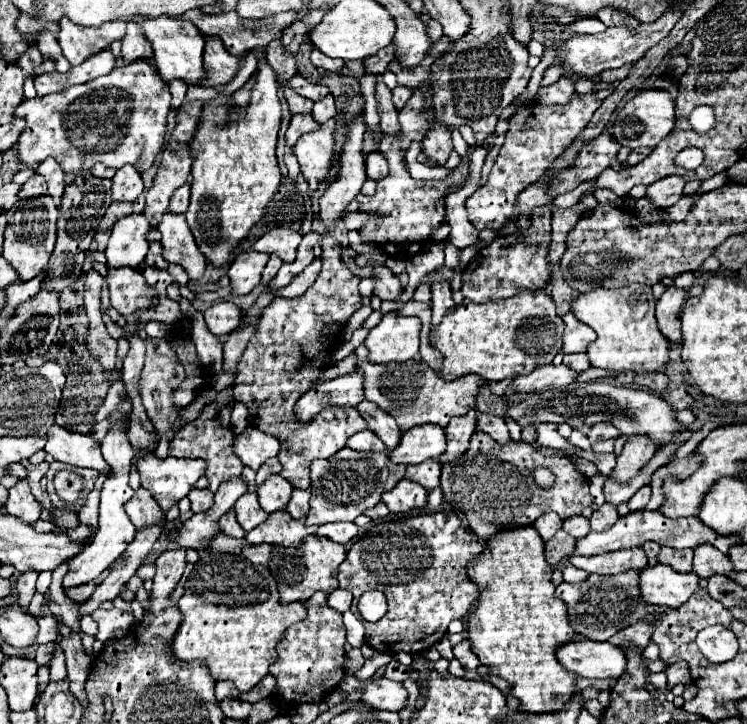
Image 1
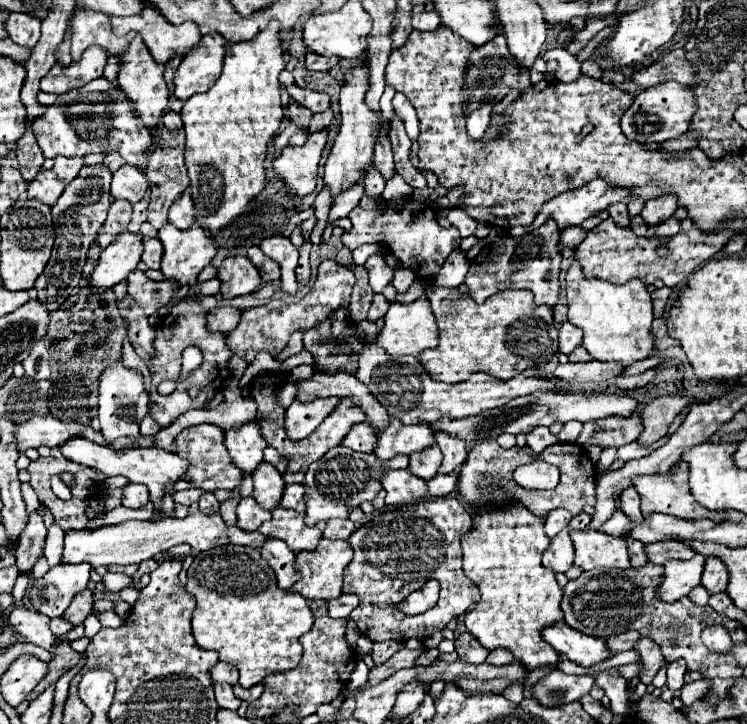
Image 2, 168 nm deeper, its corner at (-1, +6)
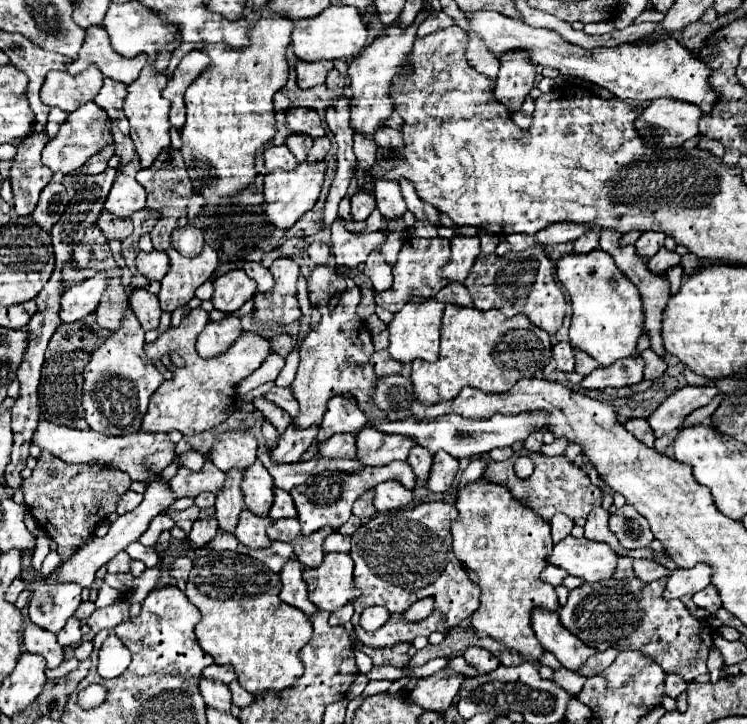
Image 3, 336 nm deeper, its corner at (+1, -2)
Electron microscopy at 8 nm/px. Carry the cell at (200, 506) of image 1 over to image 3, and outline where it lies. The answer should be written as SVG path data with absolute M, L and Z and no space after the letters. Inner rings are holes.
M215 516L199 518L199 520L193 524L191 532L189 532L189 540L195 542L195 544L193 544L195 548L201 548L201 546L205 546L205 544L217 534L217 530L219 530L219 526L217 526Z

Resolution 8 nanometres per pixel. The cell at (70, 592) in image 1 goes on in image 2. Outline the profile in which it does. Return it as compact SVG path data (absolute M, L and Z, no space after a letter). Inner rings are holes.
M83 590L83 592L79 592L79 594L73 598L73 602L71 602L71 606L65 610L63 618L69 620L73 626L79 626L79 624L83 624L83 620L89 616L91 606L93 606L93 594L91 594L91 590Z

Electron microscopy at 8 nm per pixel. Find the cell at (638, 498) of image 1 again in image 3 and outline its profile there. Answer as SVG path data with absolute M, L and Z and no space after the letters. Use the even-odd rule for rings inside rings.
M625 504L611 514L609 528L613 528L613 534L619 538L619 544L627 550L647 548L653 540L649 524L631 504Z

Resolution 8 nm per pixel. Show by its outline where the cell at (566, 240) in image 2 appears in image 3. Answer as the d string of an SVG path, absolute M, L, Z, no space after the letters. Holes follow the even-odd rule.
M589 230L587 234L583 234L581 238L577 238L573 242L573 250L579 254L587 254L595 248L599 248L599 232L597 230Z

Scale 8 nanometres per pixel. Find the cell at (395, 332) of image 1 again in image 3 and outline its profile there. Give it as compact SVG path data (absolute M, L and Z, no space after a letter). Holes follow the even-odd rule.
M429 298L421 304L405 304L399 312L395 312L389 328L389 354L401 362L411 364L413 360L421 358L425 362L437 362L439 358L439 328L441 328L441 314L445 304Z

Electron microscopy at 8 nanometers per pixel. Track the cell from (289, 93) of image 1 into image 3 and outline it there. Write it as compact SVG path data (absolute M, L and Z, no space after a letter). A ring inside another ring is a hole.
M289 134L287 138L287 146L289 150L295 154L297 162L303 162L307 158L307 152L309 152L309 146L313 144L313 138L311 136L303 136L303 134Z

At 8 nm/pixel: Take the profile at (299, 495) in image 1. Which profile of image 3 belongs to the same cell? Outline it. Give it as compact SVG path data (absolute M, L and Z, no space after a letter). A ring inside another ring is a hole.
M275 488L275 502L269 510L269 518L279 520L279 518L297 518L297 510L295 510L295 502L291 498L289 492Z

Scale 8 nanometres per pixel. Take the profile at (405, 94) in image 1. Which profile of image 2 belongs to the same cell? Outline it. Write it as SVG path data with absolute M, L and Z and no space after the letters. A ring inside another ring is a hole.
M397 92L397 94L393 96L393 110L395 110L395 114L403 120L405 130L407 130L407 136L409 136L411 140L417 140L417 136L419 136L417 114L415 114L415 108L411 106L411 102L407 102L405 94Z

